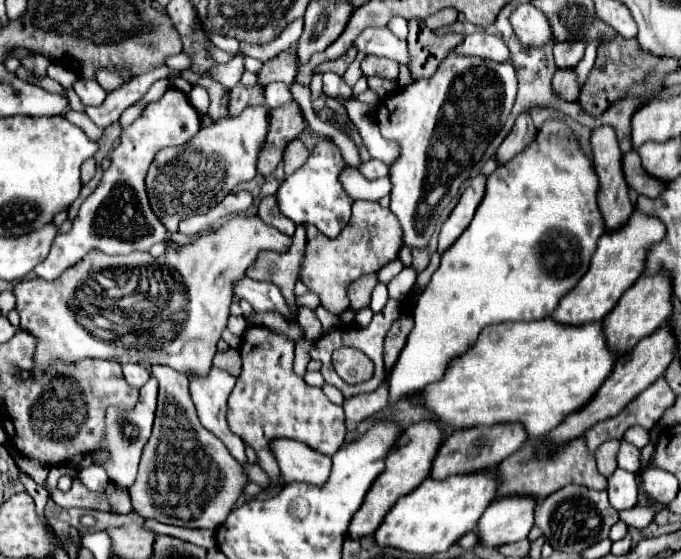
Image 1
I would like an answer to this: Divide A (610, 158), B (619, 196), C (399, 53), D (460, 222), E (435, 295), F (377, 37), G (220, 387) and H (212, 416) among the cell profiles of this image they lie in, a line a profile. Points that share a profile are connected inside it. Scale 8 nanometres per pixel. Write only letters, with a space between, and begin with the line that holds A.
A B
C F
D
E
G H

